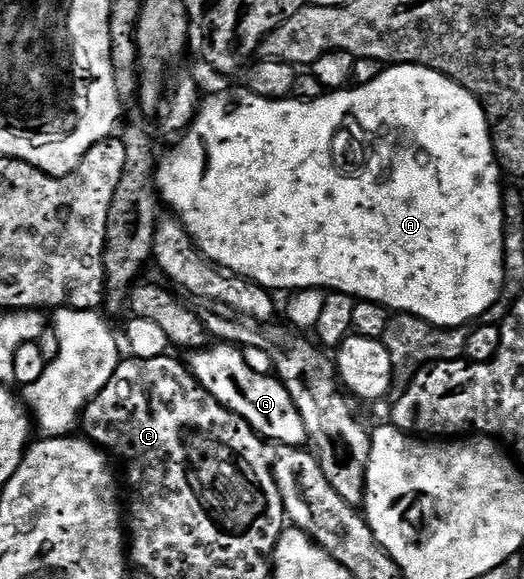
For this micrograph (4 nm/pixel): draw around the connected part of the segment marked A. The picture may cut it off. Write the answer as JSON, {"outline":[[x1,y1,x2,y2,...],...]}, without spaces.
{"outline":[[400,63,400,64,397,64,397,65,390,65,390,66,387,66,387,67,386,67,386,68,385,68,385,69,383,69,383,71,382,71,382,72,381,72,381,73,380,73,380,77,376,77,376,81,372,81,372,82,371,82,371,83,364,83,364,84,361,84,361,85,354,85,354,86,351,86,351,87,350,87,350,88,349,88,349,89,341,89,341,90,331,90,331,91,330,91,330,92,329,92,329,93,324,93,324,94,322,94,322,95,321,95,321,96,320,96,320,97,319,97,319,99,317,99,317,100,316,100,316,101,312,101,312,102,311,102,311,103,305,103,305,102,304,102,304,101,300,101,300,100,299,100,299,99,295,99,295,98,293,98,293,97,291,97,291,98,288,98,288,99,265,99,265,98,264,98,264,97,260,97,260,96,259,96,259,95,257,95,257,94,256,94,256,93,252,93,252,92,251,92,251,91,248,91,248,90,245,90,245,89,239,89,239,91,218,91,218,92,216,92,216,93,215,93,215,95,210,95,210,96,208,96,208,97,207,97,207,99,206,99,206,96,205,96,205,98,203,98,203,99,202,99,202,100,201,100,201,103,200,103,200,106,199,106,199,108,198,108,198,112,197,112,197,113,195,113,195,115,194,115,194,119,193,119,193,120,192,120,192,122,190,122,190,127,189,127,189,128,188,128,188,130,187,130,187,131,183,131,183,132,182,132,182,134,181,134,181,136,180,136,180,138,179,138,179,139,178,139,178,140,177,140,177,142,175,142,175,143,178,143,178,144,176,144,176,145,175,145,175,147,174,147,174,148,172,148,172,149,171,149,171,151,170,151,170,152,168,152,168,153,167,153,167,155,166,155,166,156,164,156,164,157,163,157,163,159,162,159,162,156,161,156,161,158,159,158,159,159,158,159,158,160,157,160,157,163,156,163,156,190,157,190,157,192,158,192,158,194,159,194,159,196,160,196,160,199,161,199,161,202,162,202,162,203,163,203,163,204,165,204,165,206,166,206,166,203,167,203,167,205,168,205,168,206,170,206,170,207,171,207,171,209,172,209,172,210,174,210,174,211,171,211,171,212,172,212,172,215,173,215,173,218,176,218,176,219,179,219,179,220,180,220,180,222,182,222,182,227,183,227,183,229,184,229,184,230,186,230,186,232,188,232,188,234,190,234,190,237,191,237,191,239,192,239,192,241,193,241,193,242,194,242,194,244,195,244,195,245,197,245,197,246,198,246,198,250,199,250,199,251,201,251,201,252,202,252,202,254,203,254,203,255,205,255,205,256,206,256,206,258,207,258,207,259,209,259,209,260,210,260,210,262,211,262,211,263,213,263,213,264,214,264,214,266,216,266,216,267,221,267,221,268,222,268,222,270,223,270,223,271,225,271,225,272,227,272,227,273,229,273,229,274,232,274,232,275,242,275,242,276,243,276,243,277,245,277,245,279,251,279,251,280,252,280,252,281,256,281,256,282,257,282,257,283,258,283,258,284,259,284,259,285,260,285,260,286,262,286,262,287,265,287,265,288,266,288,266,290,267,290,267,291,269,291,269,292,271,292,271,293,279,293,279,292,278,292,278,291,286,291,286,292,285,292,285,293,293,293,293,292,296,292,296,291,303,291,303,290,304,290,304,289,308,289,308,288,309,288,309,287,321,287,321,288,323,288,323,289,329,289,329,290,330,290,330,291,339,291,339,292,340,292,340,293,348,293,348,294,349,294,349,295,352,295,352,296,354,296,354,298,355,298,355,300,358,300,358,301,365,301,365,302,368,302,368,303,379,303,379,304,380,304,380,305,384,305,384,306,385,306,385,307,386,307,386,308,388,308,388,309,389,309,389,310,390,310,390,312,391,312,391,313,401,313,401,314,404,314,404,315,414,315,414,316,416,316,416,318,422,318,422,319,423,319,423,320,424,320,424,321,426,321,426,322,428,322,428,323,430,323,430,324,432,324,432,325,433,325,433,326,436,326,436,327,444,327,444,328,461,328,461,329,462,329,462,328,465,328,465,327,466,327,466,325,465,325,465,323,470,323,470,322,471,322,471,323,470,323,470,324,473,324,473,323,474,323,474,322,475,322,475,321,478,321,478,320,474,320,474,321,473,321,473,319,478,319,478,318,480,318,480,317,481,317,481,315,482,315,482,314,484,314,484,313,485,313,485,311,490,311,490,310,492,310,492,309,493,309,493,307,494,307,494,302,496,302,496,301,497,301,497,299,498,299,498,298,500,298,500,297,501,297,501,298,503,298,503,295,504,295,504,280,505,280,505,269,504,269,504,267,503,267,503,266,502,266,502,197,503,197,503,194,504,194,504,186,503,186,503,187,502,187,502,179,503,179,503,176,502,176,502,175,501,175,501,174,500,174,500,168,499,168,499,165,498,165,498,160,497,160,497,159,495,159,495,157,494,157,494,143,493,143,493,141,492,141,492,140,491,140,491,139,490,139,490,126,489,126,489,125,488,125,488,121,487,121,487,120,486,120,486,114,485,114,485,113,484,113,484,109,483,109,483,108,482,108,482,106,481,106,481,105,480,105,480,104,478,104,478,102,477,102,477,101,476,101,476,97,472,97,472,93,471,93,471,92,470,92,470,91,466,91,466,90,465,90,465,89,463,89,463,88,462,88,462,86,460,86,460,84,459,84,459,83,457,83,457,82,456,82,456,81,452,81,452,80,451,80,451,79,449,79,449,78,448,78,448,77,444,77,444,76,443,76,443,75,442,75,442,74,440,74,440,73,439,73,439,72,438,72,438,71,433,71,433,70,432,70,432,69,428,69,428,68,427,68,427,67,421,67,421,66,420,66,420,65,408,65,408,64,407,64,407,63]]}

